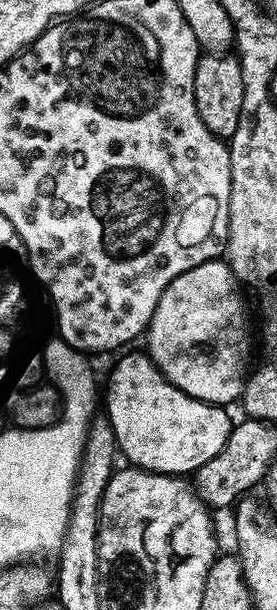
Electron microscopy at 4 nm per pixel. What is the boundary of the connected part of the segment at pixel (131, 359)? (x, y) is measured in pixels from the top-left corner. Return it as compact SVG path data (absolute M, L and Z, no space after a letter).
M125 352L120 362L112 369L108 377L108 394L102 401L108 404L106 419L112 424L116 443L129 466L146 469L150 473L171 473L173 475L192 475L196 470L214 459L223 447L234 426L228 418L229 410L223 405L212 405L208 401L199 401L186 395L174 383L164 378L164 372L153 363L147 352Z

